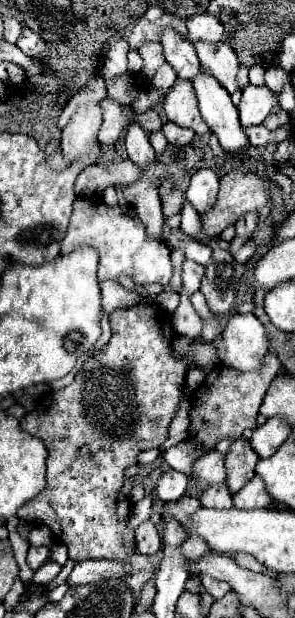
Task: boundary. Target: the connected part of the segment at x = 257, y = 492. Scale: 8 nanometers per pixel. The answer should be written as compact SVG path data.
M254 476L246 486L242 486L236 494L234 494L234 506L236 508L266 508L272 502L270 494L266 492L266 488L262 488L262 482L258 480L258 476Z

